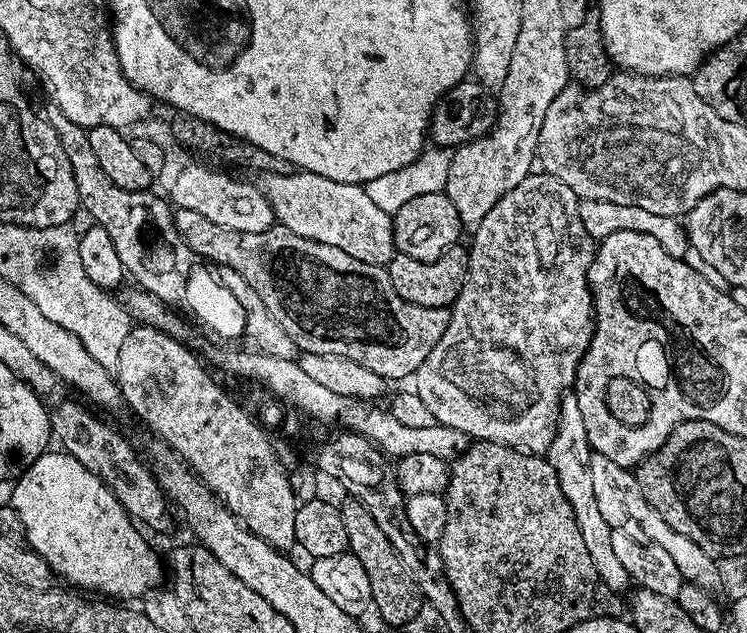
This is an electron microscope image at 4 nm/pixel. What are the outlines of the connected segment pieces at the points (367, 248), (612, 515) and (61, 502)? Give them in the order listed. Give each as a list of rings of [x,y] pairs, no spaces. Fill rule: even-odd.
[[[294,170],[288,176],[269,172],[259,177],[258,183],[270,202],[272,215],[279,227],[289,228],[302,238],[310,238],[326,246],[338,246],[338,250],[346,250],[346,254],[350,254],[350,258],[358,258],[358,262],[384,266],[396,252],[392,216],[370,199],[363,186],[334,182],[330,178],[322,178],[322,174],[303,170]]]
[[[593,455],[588,465],[590,482],[594,482],[594,499],[598,502],[598,510],[602,510],[602,518],[606,518],[608,524],[613,526],[640,524],[639,531],[651,543],[662,546],[662,550],[670,554],[671,560],[677,564],[685,582],[702,586],[710,593],[717,591],[716,587],[720,584],[721,565],[710,554],[706,554],[706,550],[702,550],[698,542],[686,538],[686,534],[678,534],[678,530],[674,530],[674,526],[670,526],[670,522],[666,522],[666,518],[662,518],[662,514],[658,514],[658,510],[654,510],[650,502],[646,502],[636,481],[635,471],[618,466],[618,462],[610,462],[610,458],[598,455]]]
[[[63,450],[52,451],[45,451],[44,455],[27,465],[19,473],[20,481],[12,488],[10,507],[18,510],[18,518],[22,518],[27,547],[33,548],[44,558],[53,573],[59,579],[61,576],[68,583],[65,585],[73,589],[99,594],[104,598],[115,598],[120,602],[132,602],[135,596],[137,599],[143,597],[145,592],[153,591],[159,585],[156,583],[160,580],[160,560],[155,550],[148,545],[147,538],[139,532],[141,529],[137,521],[120,505],[111,489],[82,462],[78,462],[78,458],[69,456]]]

